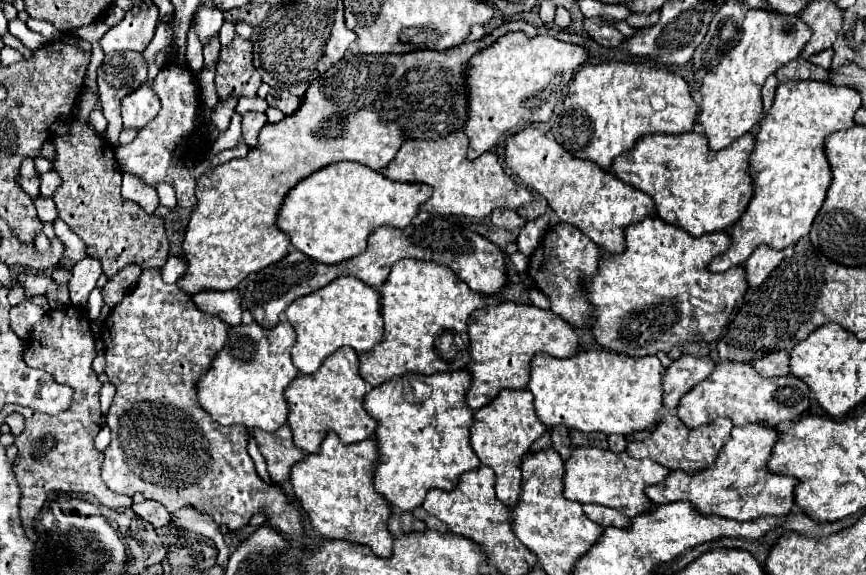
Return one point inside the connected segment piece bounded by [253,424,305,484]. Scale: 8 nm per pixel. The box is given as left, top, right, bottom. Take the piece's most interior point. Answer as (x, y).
(280, 453)

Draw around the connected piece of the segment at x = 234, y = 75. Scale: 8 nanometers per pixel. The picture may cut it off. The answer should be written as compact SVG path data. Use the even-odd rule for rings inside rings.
M235 36L235 40L227 46L221 48L221 56L217 62L215 70L215 86L219 100L229 100L229 98L241 98L241 96L257 96L257 90L261 86L261 76L253 66L253 46L249 40L243 40L241 36Z

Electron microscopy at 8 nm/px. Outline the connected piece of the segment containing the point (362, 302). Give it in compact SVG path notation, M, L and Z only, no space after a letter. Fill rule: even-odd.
M341 276L331 284L297 298L285 312L297 332L297 342L291 348L293 364L303 372L315 372L321 362L341 346L351 346L357 354L369 352L383 338L383 316L379 292L355 276Z

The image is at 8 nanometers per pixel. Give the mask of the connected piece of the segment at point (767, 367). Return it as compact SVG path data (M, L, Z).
M773 352L767 356L769 362L759 362L755 364L755 370L765 376L765 378L771 378L771 376L787 376L789 374L789 354L787 352Z

